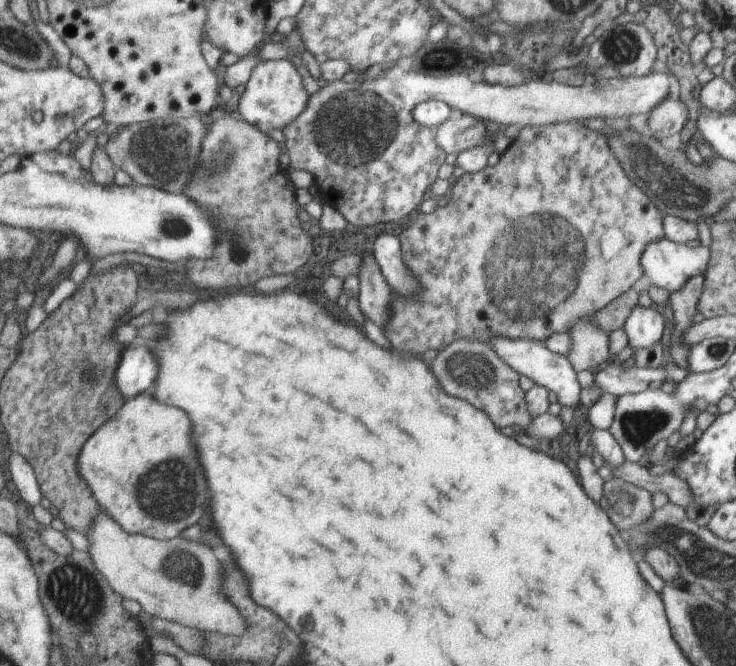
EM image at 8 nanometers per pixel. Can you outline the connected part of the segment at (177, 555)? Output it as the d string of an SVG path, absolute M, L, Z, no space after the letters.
M107 513L94 519L87 539L92 560L112 590L123 599L137 601L149 615L229 636L241 636L246 632L246 619L222 594L221 560L229 556L227 546L221 544L211 548L187 538L158 540L129 533Z

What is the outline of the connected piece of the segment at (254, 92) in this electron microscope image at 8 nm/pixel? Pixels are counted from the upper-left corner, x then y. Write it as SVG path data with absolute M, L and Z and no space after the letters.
M261 60L253 70L253 75L243 95L240 96L237 113L258 130L268 133L271 130L290 130L305 113L310 102L303 84L303 76L289 60Z

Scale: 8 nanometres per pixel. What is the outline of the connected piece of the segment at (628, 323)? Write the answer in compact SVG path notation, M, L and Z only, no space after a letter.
M637 304L627 316L622 330L632 350L647 349L660 342L664 326L665 321L659 309L653 310Z

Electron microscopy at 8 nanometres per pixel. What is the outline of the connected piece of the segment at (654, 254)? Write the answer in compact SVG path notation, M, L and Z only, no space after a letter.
M667 238L650 243L641 258L642 272L649 277L651 285L669 293L677 293L685 284L697 276L703 276L708 269L711 252L707 247L698 245L689 247L680 243L673 243Z

